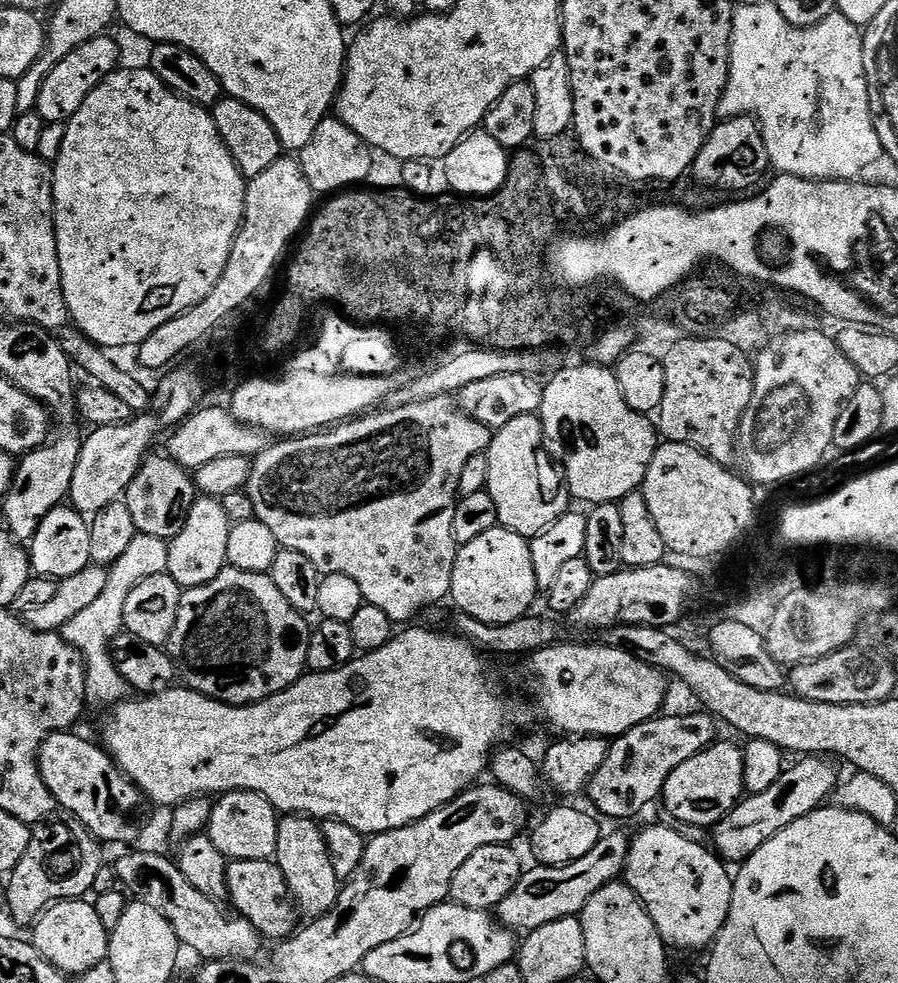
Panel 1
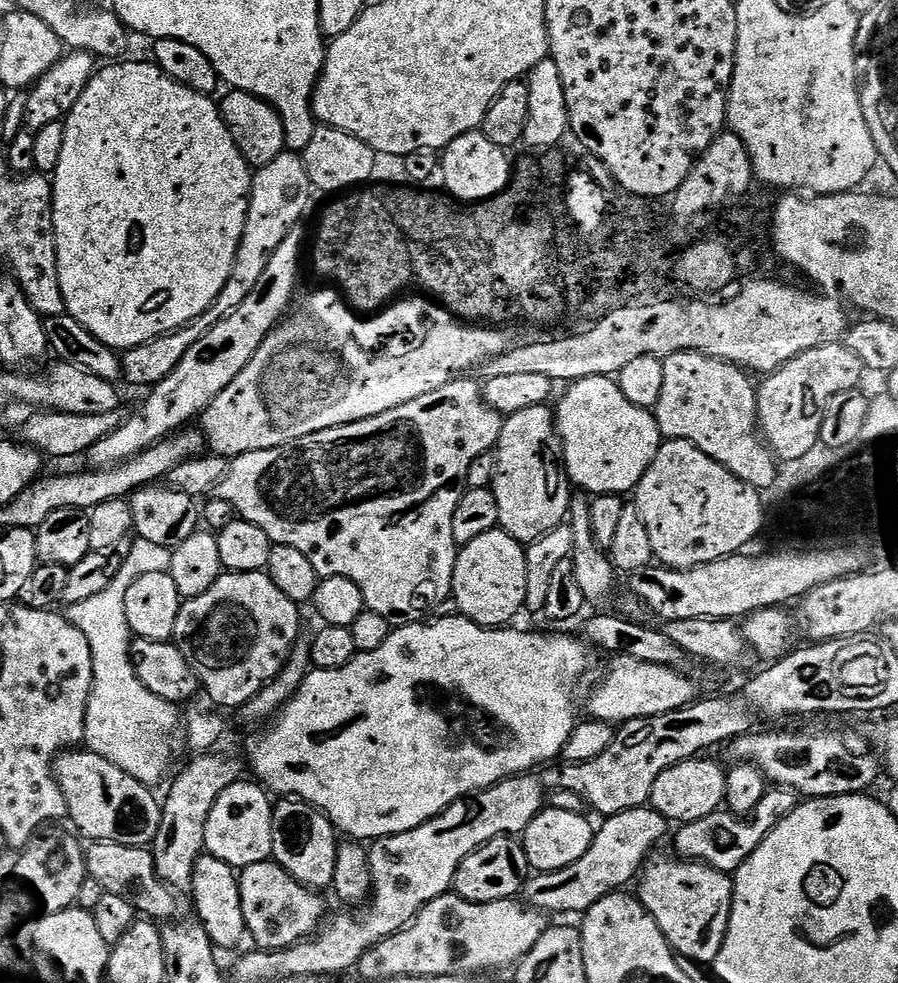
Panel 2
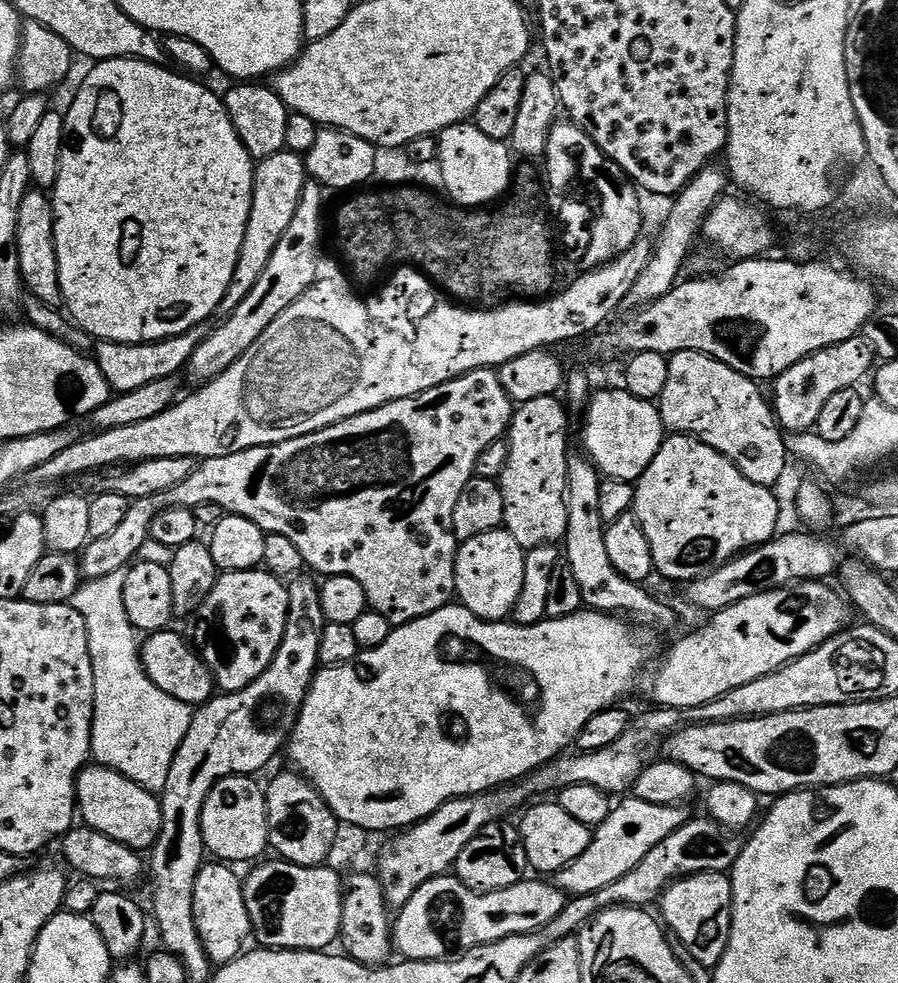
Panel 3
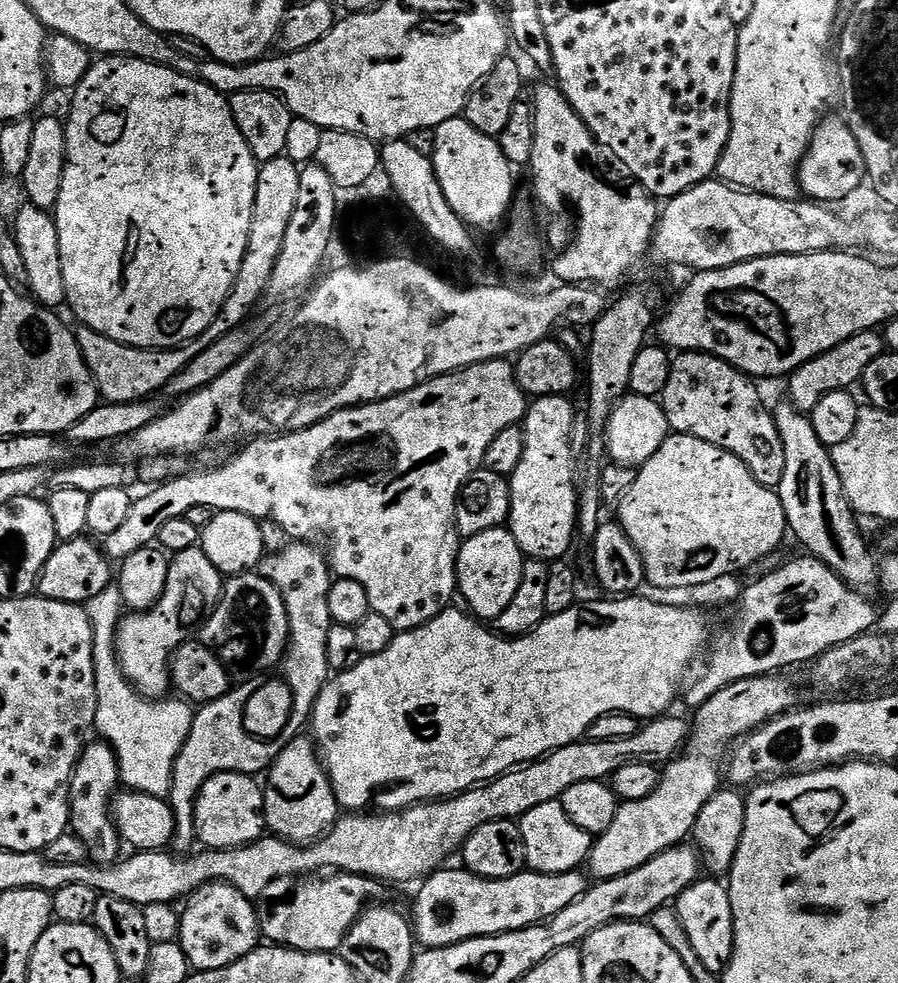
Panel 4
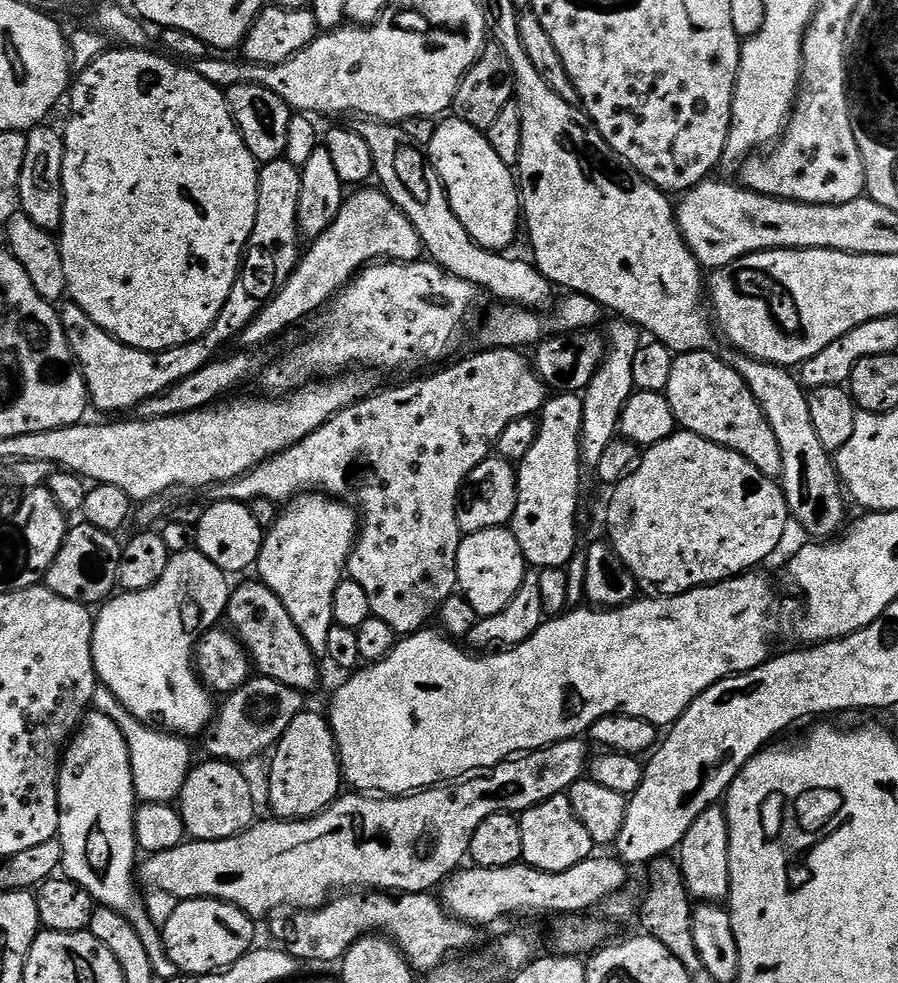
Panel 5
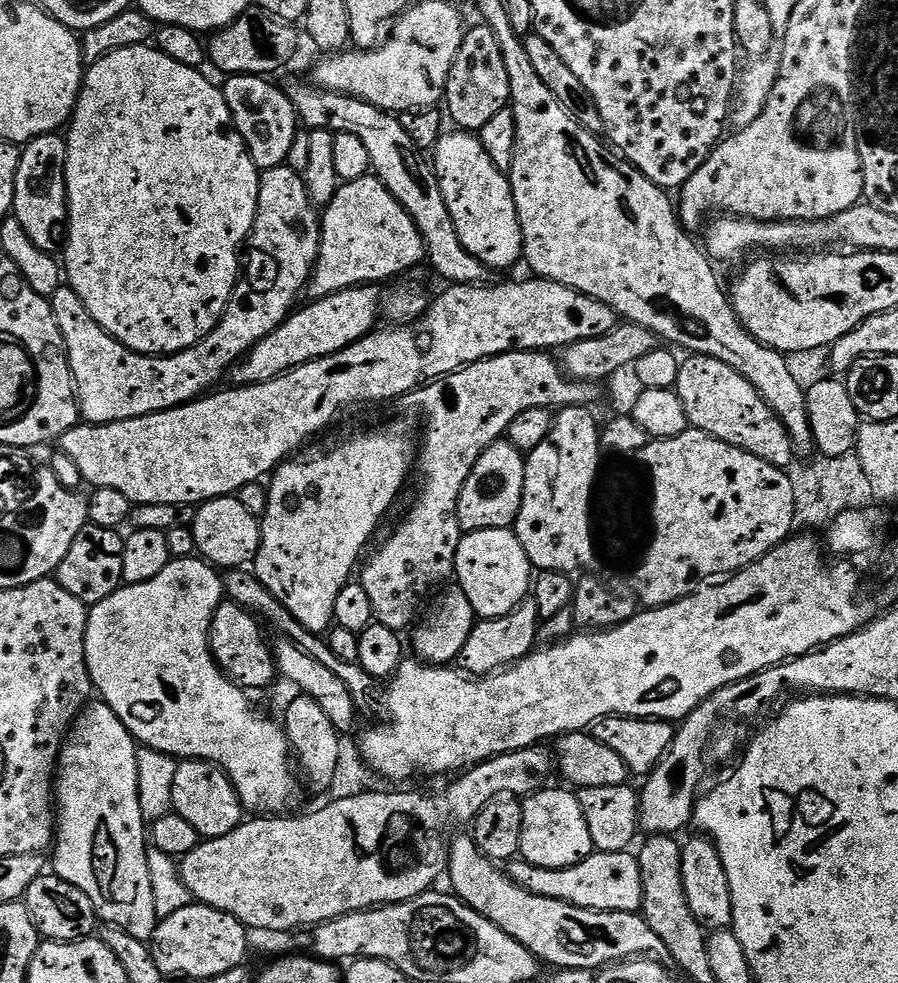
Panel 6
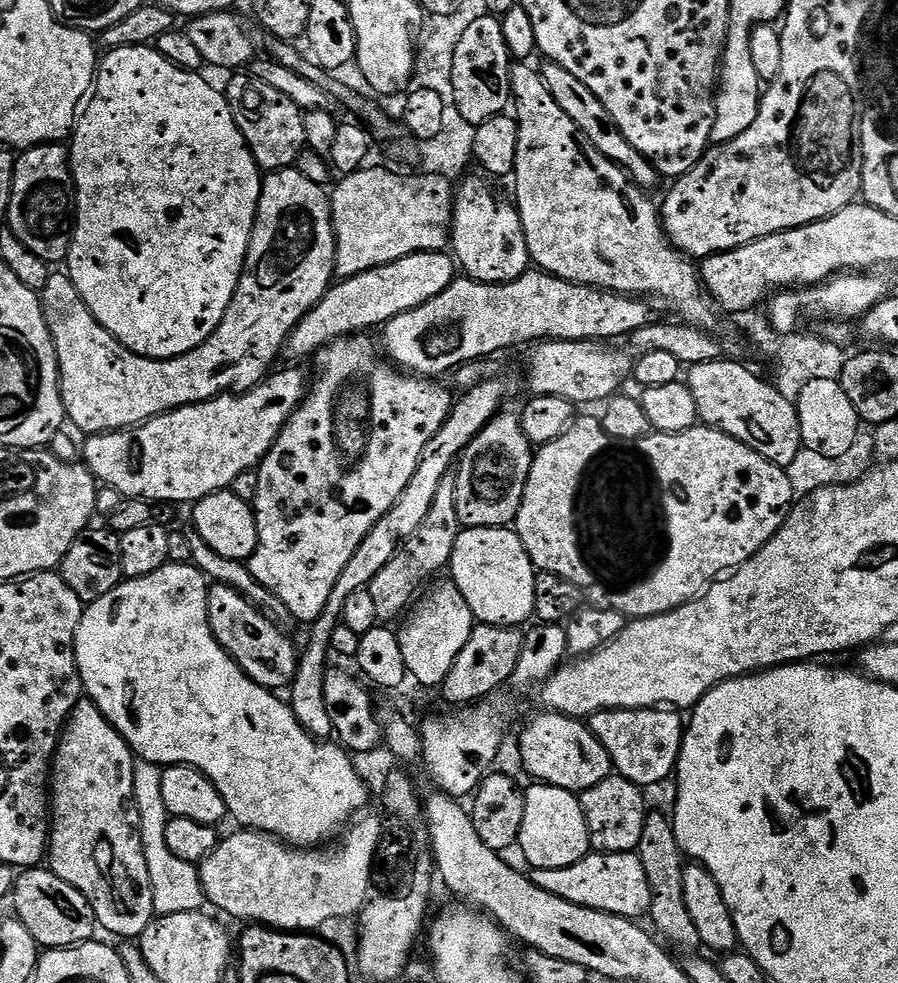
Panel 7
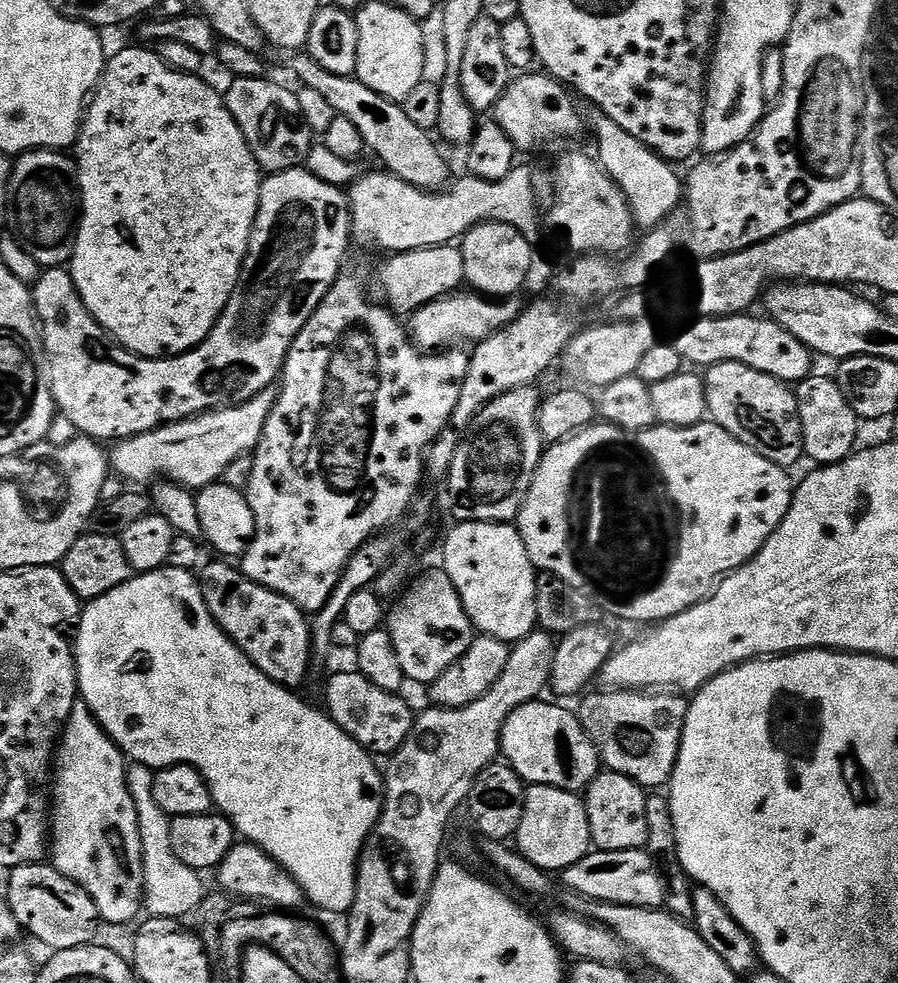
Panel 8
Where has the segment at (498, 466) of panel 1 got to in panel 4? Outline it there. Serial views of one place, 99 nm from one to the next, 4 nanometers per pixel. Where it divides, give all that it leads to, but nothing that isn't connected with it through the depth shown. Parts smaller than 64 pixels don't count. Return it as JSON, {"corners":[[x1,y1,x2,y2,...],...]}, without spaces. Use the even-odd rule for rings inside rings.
{"corners":[[567,395,541,396,528,405,528,415,522,421,526,438,526,454,518,462,518,470,510,478,512,513,508,515,510,531,525,557,545,562,555,562,569,555,564,544,564,460,574,460,571,452,571,428,577,409]]}

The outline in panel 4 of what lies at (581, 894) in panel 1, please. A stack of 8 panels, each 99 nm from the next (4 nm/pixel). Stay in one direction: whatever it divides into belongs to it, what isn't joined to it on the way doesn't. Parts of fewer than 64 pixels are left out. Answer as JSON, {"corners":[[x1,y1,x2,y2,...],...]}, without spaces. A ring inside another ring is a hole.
{"corners":[[773,674,739,680,718,690,718,694,695,709,696,721,691,721,687,745,663,769,660,784,646,798,621,803,610,830,595,837,586,868,593,877,596,875,597,881,613,880,630,870,638,870,638,866,650,862,650,858,658,853,689,839,698,814,702,814,702,806,710,802,713,794,721,791,722,772,716,769,720,747,749,736,757,728,797,707,796,688,786,677,784,674]]}

